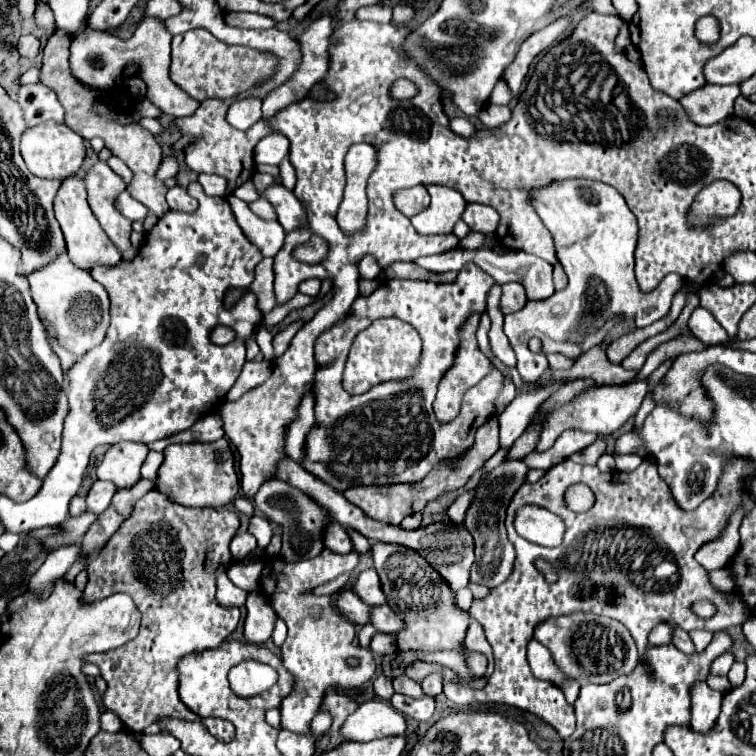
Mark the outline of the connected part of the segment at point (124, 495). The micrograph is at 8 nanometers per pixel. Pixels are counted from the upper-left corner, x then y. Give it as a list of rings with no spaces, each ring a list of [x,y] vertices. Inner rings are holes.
[[[142,478],[140,482],[136,482],[136,486],[132,486],[132,488],[128,488],[128,490],[118,490],[118,492],[114,494],[114,498],[112,498],[112,506],[114,506],[116,512],[126,520],[126,518],[132,514],[134,504],[136,504],[148,490],[152,490],[152,488],[154,488],[154,482]]]

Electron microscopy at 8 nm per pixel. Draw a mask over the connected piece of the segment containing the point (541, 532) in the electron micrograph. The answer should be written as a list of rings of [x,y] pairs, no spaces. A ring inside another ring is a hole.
[[[540,506],[518,508],[514,528],[522,538],[540,546],[558,546],[564,536],[564,522]]]

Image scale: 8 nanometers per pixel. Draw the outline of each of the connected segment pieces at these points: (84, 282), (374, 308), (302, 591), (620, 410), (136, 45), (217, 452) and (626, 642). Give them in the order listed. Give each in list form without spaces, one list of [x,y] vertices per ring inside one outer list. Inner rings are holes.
[[[62,254],[56,262],[44,266],[44,270],[36,270],[28,276],[32,300],[38,306],[38,316],[48,332],[48,336],[56,338],[62,348],[84,356],[88,350],[96,348],[108,330],[108,292],[100,286],[86,270],[72,266],[70,258]]]
[[[470,262],[450,284],[386,280],[370,296],[358,296],[348,318],[324,330],[314,344],[318,368],[312,388],[316,422],[306,436],[304,470],[334,490],[344,492],[352,486],[418,482],[434,464],[466,452],[474,442],[476,430],[492,414],[494,398],[502,388],[502,372],[494,368],[484,382],[466,390],[460,414],[452,422],[440,424],[434,416],[432,402],[440,378],[452,366],[458,328],[470,314],[486,310],[486,296],[494,284],[482,268]],[[384,316],[396,316],[420,332],[424,348],[416,378],[412,382],[390,382],[362,396],[350,396],[342,390],[342,377],[354,336],[368,328],[372,320]]]
[[[322,550],[316,558],[284,564],[280,560],[270,562],[262,570],[260,590],[268,596],[276,614],[286,622],[288,636],[280,648],[280,658],[284,668],[294,676],[292,692],[282,700],[282,728],[300,736],[314,736],[310,730],[310,722],[316,712],[322,708],[324,696],[328,688],[352,688],[356,684],[360,688],[366,680],[372,678],[376,664],[372,652],[362,646],[352,646],[356,638],[356,628],[342,614],[338,614],[330,596],[312,596],[312,588],[338,578],[340,574],[354,570],[358,564],[358,554],[336,554],[330,550]],[[348,658],[358,658],[358,666],[350,666]]]
[[[648,378],[642,382],[630,382],[630,384],[612,384],[612,386],[592,386],[584,392],[580,392],[574,400],[570,400],[566,406],[556,406],[548,412],[542,412],[542,408],[536,410],[534,416],[530,416],[530,424],[538,422],[542,424],[542,432],[538,438],[538,444],[534,452],[544,452],[554,446],[556,438],[566,428],[576,428],[582,432],[592,432],[598,436],[610,436],[616,430],[620,430],[632,416],[636,416],[638,408],[642,406],[644,398],[648,394]]]
[[[144,18],[130,40],[110,38],[102,32],[86,28],[70,44],[70,72],[72,76],[90,88],[112,90],[120,86],[120,74],[128,62],[136,62],[144,82],[148,84],[150,102],[156,104],[168,116],[190,116],[198,108],[198,100],[190,98],[178,84],[170,78],[170,40],[172,36],[164,30],[164,22],[156,18]]]
[[[220,438],[210,444],[172,444],[164,450],[164,462],[158,470],[156,488],[172,502],[192,508],[222,508],[230,504],[240,486],[238,474],[234,468],[234,454],[226,438]]]
[[[574,612],[558,618],[548,618],[534,628],[534,638],[546,646],[556,666],[574,680],[606,684],[636,668],[638,650],[628,628],[612,618],[590,612]]]

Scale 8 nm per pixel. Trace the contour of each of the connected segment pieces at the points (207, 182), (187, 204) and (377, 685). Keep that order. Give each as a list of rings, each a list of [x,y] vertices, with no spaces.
[[[200,174],[200,176],[198,176],[198,182],[202,184],[206,196],[228,196],[226,182],[224,182],[224,178],[220,178],[220,176]]]
[[[182,186],[170,188],[168,194],[166,194],[166,200],[168,200],[170,210],[180,210],[180,212],[192,212],[192,210],[196,210],[196,206],[198,206],[196,198],[192,198],[192,196],[186,192],[186,188],[182,188]]]
[[[380,674],[380,676],[374,680],[374,692],[376,692],[376,696],[380,696],[380,698],[384,698],[384,700],[390,700],[392,694],[394,694],[392,678]]]

